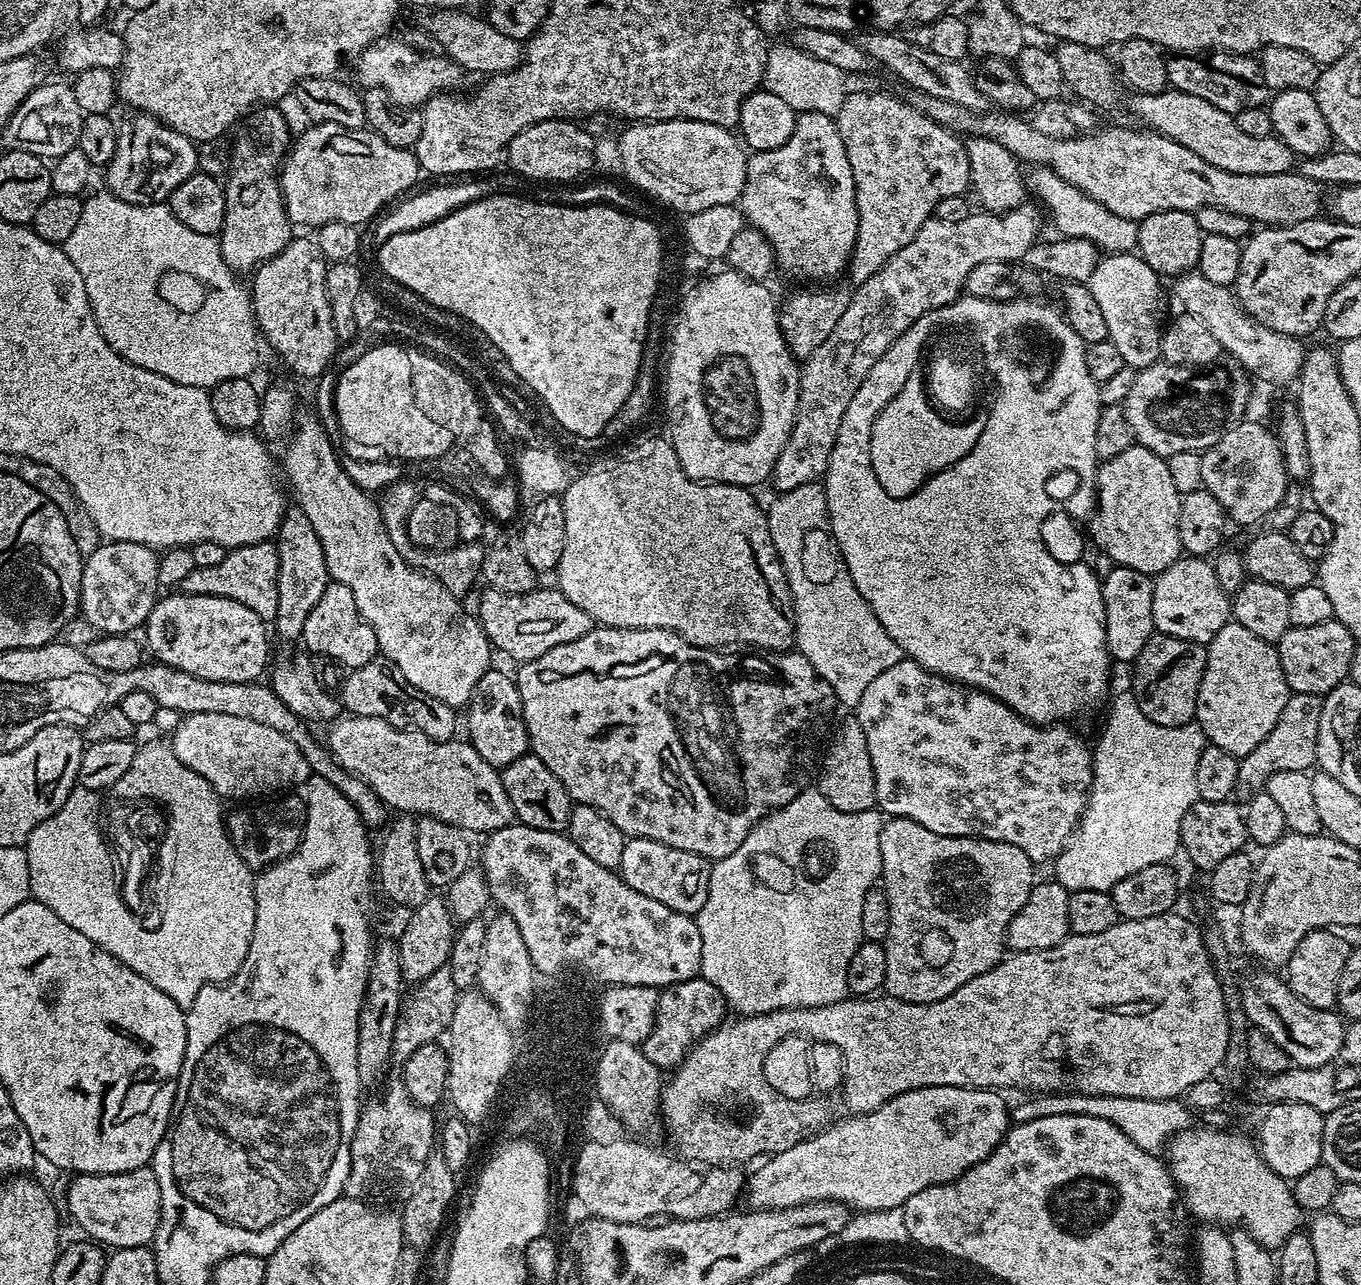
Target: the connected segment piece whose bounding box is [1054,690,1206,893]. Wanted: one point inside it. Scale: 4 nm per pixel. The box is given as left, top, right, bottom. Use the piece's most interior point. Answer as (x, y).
(1144, 777)

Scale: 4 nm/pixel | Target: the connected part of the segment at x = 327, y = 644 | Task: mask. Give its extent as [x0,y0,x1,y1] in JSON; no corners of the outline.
[302,582,378,670]

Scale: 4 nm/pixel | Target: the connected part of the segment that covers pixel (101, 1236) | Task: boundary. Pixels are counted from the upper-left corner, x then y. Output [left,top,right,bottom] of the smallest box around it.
[68,1167,160,1249]

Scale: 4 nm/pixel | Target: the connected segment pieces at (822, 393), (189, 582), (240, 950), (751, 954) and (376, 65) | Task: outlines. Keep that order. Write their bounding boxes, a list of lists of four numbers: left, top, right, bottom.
[[772,207,1041,492],[178,542,279,622],[26,743,256,1010],[694,786,885,1016],[354,38,462,108]]

